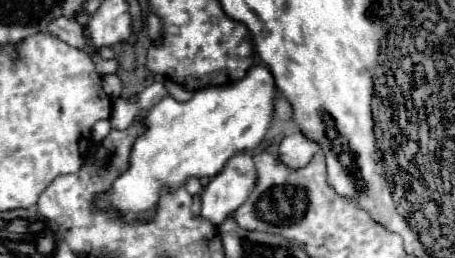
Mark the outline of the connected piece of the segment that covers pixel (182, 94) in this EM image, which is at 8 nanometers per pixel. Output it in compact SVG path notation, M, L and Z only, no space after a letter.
M166 80L166 88L168 88L168 94L170 96L174 96L176 100L190 100L190 96L192 96L192 92L190 90L186 90L186 88L182 88L180 84L174 84L174 82L170 82L170 80Z

